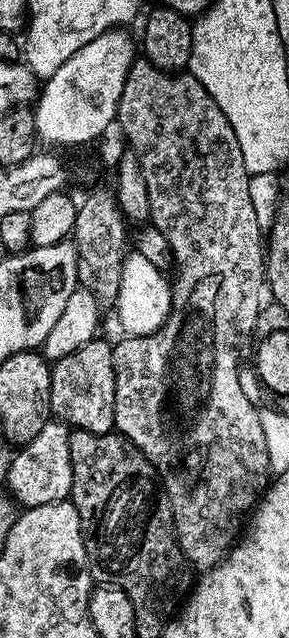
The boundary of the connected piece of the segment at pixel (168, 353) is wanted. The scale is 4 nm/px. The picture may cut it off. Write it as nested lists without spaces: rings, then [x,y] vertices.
[[[136,58],[131,61],[131,68],[125,78],[125,86],[121,90],[121,102],[117,117],[117,128],[123,131],[123,136],[131,140],[130,151],[140,162],[141,174],[145,176],[146,189],[149,194],[150,223],[155,226],[168,240],[171,247],[171,259],[174,261],[173,283],[171,285],[171,315],[156,332],[148,336],[122,337],[123,341],[112,347],[113,370],[115,371],[115,426],[120,436],[125,437],[149,462],[159,474],[163,489],[171,499],[171,516],[175,519],[175,539],[185,554],[187,563],[195,570],[206,570],[221,563],[231,551],[241,535],[245,517],[259,503],[264,492],[269,487],[273,473],[270,466],[269,450],[266,449],[265,433],[261,428],[259,409],[245,398],[238,382],[239,352],[235,343],[239,340],[239,332],[250,333],[259,316],[261,301],[259,287],[265,284],[265,232],[257,222],[257,214],[253,214],[253,198],[249,198],[249,182],[251,177],[245,170],[245,158],[241,158],[241,146],[237,146],[237,134],[233,134],[233,126],[229,126],[229,118],[213,102],[209,90],[197,82],[190,71],[166,72],[146,58]]]

